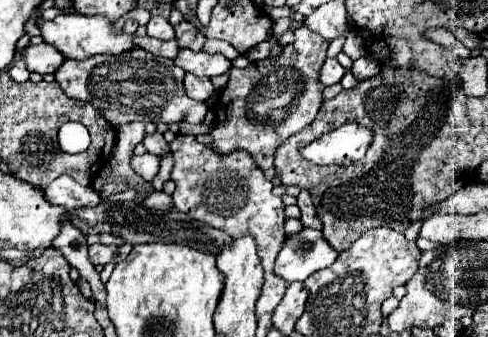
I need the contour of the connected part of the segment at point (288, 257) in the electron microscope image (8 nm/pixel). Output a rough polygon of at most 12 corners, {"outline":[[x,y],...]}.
{"outline":[[319,230],[285,238],[275,274],[303,282],[331,266],[339,252]]}

